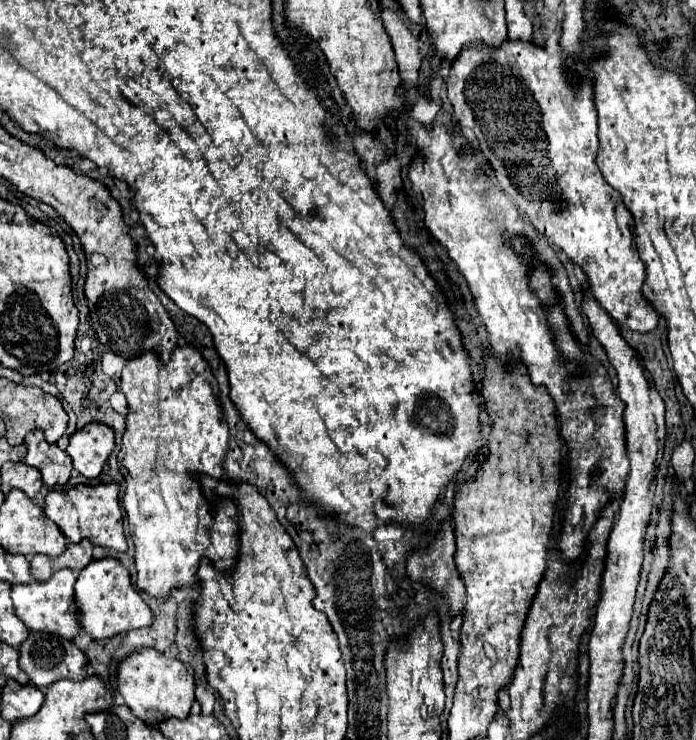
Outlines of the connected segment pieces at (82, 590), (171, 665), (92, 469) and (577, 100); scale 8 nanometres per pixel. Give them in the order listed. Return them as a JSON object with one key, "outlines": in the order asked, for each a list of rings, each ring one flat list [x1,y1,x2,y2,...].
{"outlines":[[[115,558,93,560,79,572,79,578,75,582,75,604,79,608,81,630,87,632,93,640,111,638,121,632,125,634,153,622,151,610,131,586,131,576,127,568,123,568]],[[139,648,119,662,117,692,137,718,145,724,159,724,169,716,187,718,195,700,195,680,181,660,171,660,155,648]],[[91,422,69,438,69,446,65,452,71,456,73,468,79,474,87,478,97,478,113,448,115,448,113,428,99,422]],[[505,40,501,48,487,48,483,44,465,46,451,64,445,82,447,98,453,106,453,118,461,128,475,134,477,146,493,168,505,196,527,214,537,232,585,270,591,294,617,324,625,324,629,330,641,334,653,332,659,316,651,302,641,294,647,270,635,248,633,216,621,202,621,194,605,182,595,164,599,140,593,82,587,76,581,76,581,82,577,82,579,90,573,94,569,82,565,82,565,58,561,58,561,54,549,56,545,48,531,42,509,40]]]}

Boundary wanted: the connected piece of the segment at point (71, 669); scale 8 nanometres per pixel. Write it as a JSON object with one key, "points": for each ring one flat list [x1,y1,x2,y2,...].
{"points":[[29,632,27,640,19,646,19,666,35,686,45,690,49,684,69,678,69,680,85,680,87,676,87,658,85,654,71,642,55,634,43,634,43,632]]}

